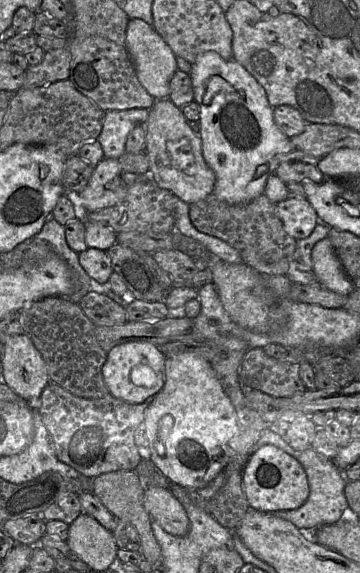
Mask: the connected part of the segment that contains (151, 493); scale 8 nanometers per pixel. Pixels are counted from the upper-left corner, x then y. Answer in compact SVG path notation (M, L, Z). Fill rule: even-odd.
M147 486L144 508L151 519L173 536L185 536L190 529L188 515L171 491L158 486Z

